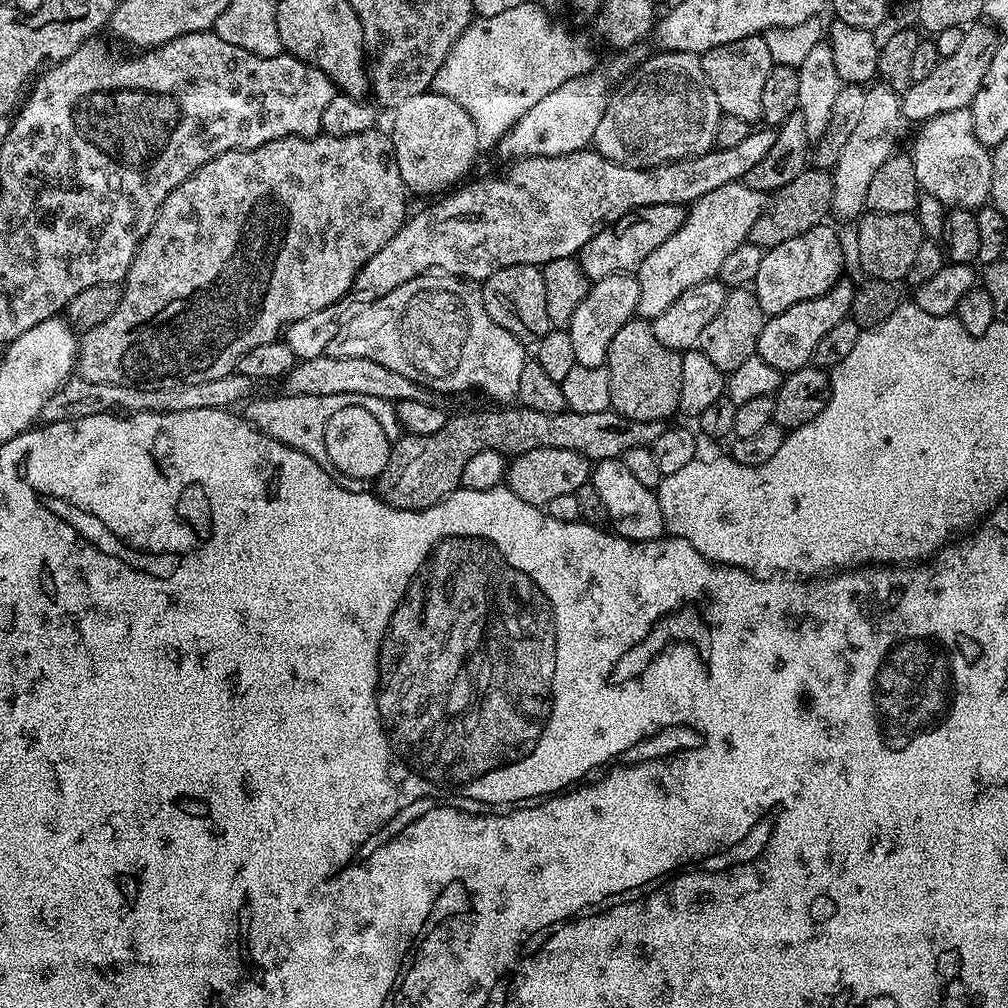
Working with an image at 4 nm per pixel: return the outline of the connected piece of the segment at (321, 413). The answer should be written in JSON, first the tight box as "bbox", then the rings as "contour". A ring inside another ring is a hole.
{"bbox":[242,394,402,465],"contour":[[[279,394],[280,396],[264,396],[261,400],[252,398],[243,405],[242,415],[252,427],[257,428],[262,434],[290,446],[294,450],[302,450],[314,462],[330,465],[330,456],[327,454],[326,442],[323,441],[326,424],[330,421],[338,410],[346,407],[358,406],[374,414],[374,418],[381,423],[382,428],[388,437],[396,438],[401,435],[402,429],[396,409],[390,401],[384,401],[382,398],[366,397],[362,394],[302,394],[301,396],[290,396]]]}

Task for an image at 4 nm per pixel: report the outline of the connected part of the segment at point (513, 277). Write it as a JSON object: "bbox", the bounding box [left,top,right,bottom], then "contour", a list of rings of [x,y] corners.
{"bbox":[482,264,553,342],"contour":[[[519,264],[518,266],[506,266],[498,270],[483,281],[482,295],[486,314],[498,322],[510,334],[514,334],[521,342],[539,342],[553,327],[550,322],[550,314],[546,311],[546,282],[544,273],[535,264]]]}

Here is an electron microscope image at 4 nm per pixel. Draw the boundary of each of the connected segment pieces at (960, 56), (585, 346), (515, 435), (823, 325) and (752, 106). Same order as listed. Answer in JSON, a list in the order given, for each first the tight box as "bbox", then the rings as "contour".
[{"bbox":[900,22,998,122],"contour":[[[977,22],[965,31],[959,49],[955,54],[941,56],[938,66],[926,78],[914,80],[911,86],[900,96],[900,114],[905,121],[923,122],[938,114],[950,110],[962,110],[969,107],[982,86],[990,61],[994,59],[994,50],[998,43],[997,29],[984,22]]]},{"bbox":[566,272,639,367],"contour":[[[630,272],[610,274],[610,278],[597,280],[589,287],[586,298],[582,298],[578,310],[574,310],[574,318],[570,318],[566,329],[578,364],[605,367],[610,342],[614,342],[614,334],[618,334],[618,330],[622,330],[622,326],[626,326],[626,322],[636,316],[639,297],[638,282]]]},{"bbox":[374,406,666,512],"contour":[[[496,406],[493,412],[464,412],[461,416],[449,415],[446,426],[438,430],[438,434],[425,436],[401,435],[391,445],[392,453],[386,468],[374,480],[374,492],[385,504],[407,512],[421,512],[435,504],[441,504],[444,499],[460,488],[462,470],[466,470],[466,462],[474,458],[474,454],[482,454],[482,450],[501,452],[505,458],[521,456],[526,450],[535,448],[557,448],[558,450],[574,450],[587,460],[618,460],[624,457],[626,450],[635,448],[651,448],[658,438],[662,438],[666,427],[665,421],[638,422],[634,418],[619,416],[611,410],[602,414],[578,414],[563,411],[554,414],[542,414],[538,410],[530,410],[523,406]]]},{"bbox":[756,278,855,374],"contour":[[[841,278],[833,288],[826,290],[826,294],[798,302],[782,314],[767,317],[762,326],[762,334],[758,334],[756,355],[774,366],[774,370],[785,374],[809,367],[813,363],[820,339],[833,326],[838,326],[838,322],[849,319],[855,293],[854,284],[848,278]]]},{"bbox":[700,35,773,122],"contour":[[[763,35],[738,38],[738,42],[726,42],[726,46],[714,46],[714,50],[700,56],[700,65],[718,98],[718,106],[725,116],[742,118],[749,122],[760,120],[762,114],[762,90],[766,74],[773,66],[770,46],[766,46]]]}]

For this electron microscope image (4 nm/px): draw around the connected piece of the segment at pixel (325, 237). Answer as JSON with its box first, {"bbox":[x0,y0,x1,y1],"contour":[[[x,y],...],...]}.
{"bbox":[75,134,410,388],"contour":[[[352,134],[350,136],[287,136],[274,142],[266,142],[257,148],[239,148],[233,152],[218,154],[210,162],[206,162],[182,186],[178,186],[162,202],[158,214],[154,218],[154,226],[150,226],[150,234],[141,242],[136,251],[134,262],[122,281],[124,293],[122,302],[118,302],[118,310],[102,322],[102,326],[94,326],[83,333],[78,340],[75,371],[79,379],[86,382],[106,382],[114,386],[130,386],[131,388],[155,388],[170,384],[186,382],[210,382],[210,378],[222,378],[236,371],[236,363],[242,354],[262,346],[266,342],[277,339],[289,324],[299,320],[309,320],[322,310],[336,306],[340,299],[347,297],[352,290],[356,276],[398,234],[409,215],[410,207],[404,201],[406,189],[402,182],[402,174],[398,170],[396,155],[392,153],[392,141],[387,135]]]}

